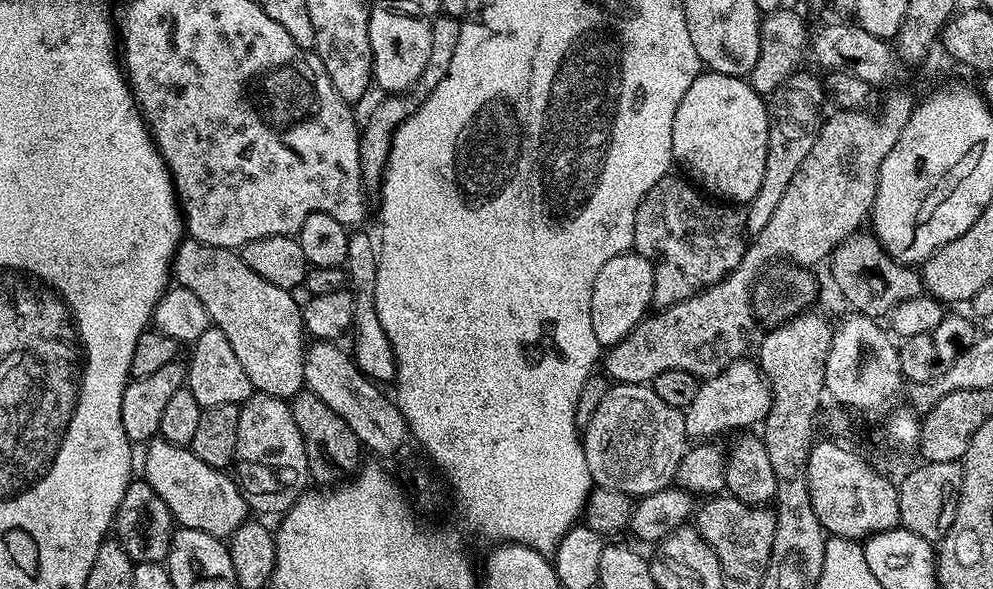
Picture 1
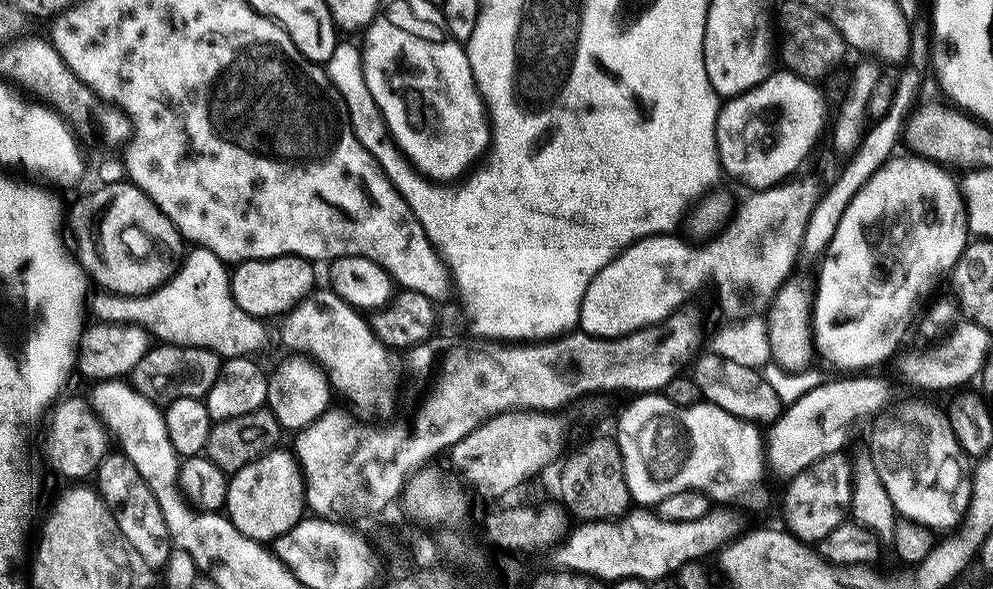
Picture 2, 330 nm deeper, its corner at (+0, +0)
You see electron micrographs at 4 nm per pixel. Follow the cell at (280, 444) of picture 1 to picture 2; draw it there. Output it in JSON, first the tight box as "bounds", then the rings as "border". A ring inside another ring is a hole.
{"bounds":[228,450,306,542],"border":[[[273,450],[231,473],[228,482],[228,521],[246,538],[273,542],[306,516],[304,484],[300,468],[291,451]]]}

